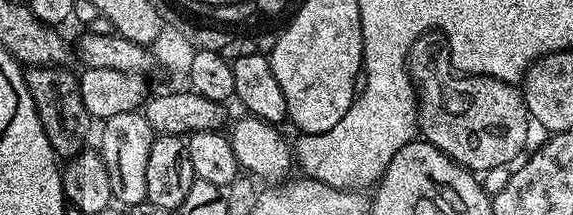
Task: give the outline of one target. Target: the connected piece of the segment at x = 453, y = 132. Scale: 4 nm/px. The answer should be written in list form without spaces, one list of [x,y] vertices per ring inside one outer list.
[[[440,31],[425,32],[413,42],[409,50],[407,60],[409,74],[414,80],[419,81],[419,111],[422,116],[429,115],[429,119],[420,120],[420,134],[424,142],[435,145],[459,166],[467,167],[474,173],[493,171],[496,167],[511,162],[524,149],[525,142],[529,139],[529,127],[531,128],[529,110],[525,108],[522,92],[514,84],[493,79],[490,75],[454,74],[450,70],[448,50],[449,41]]]

